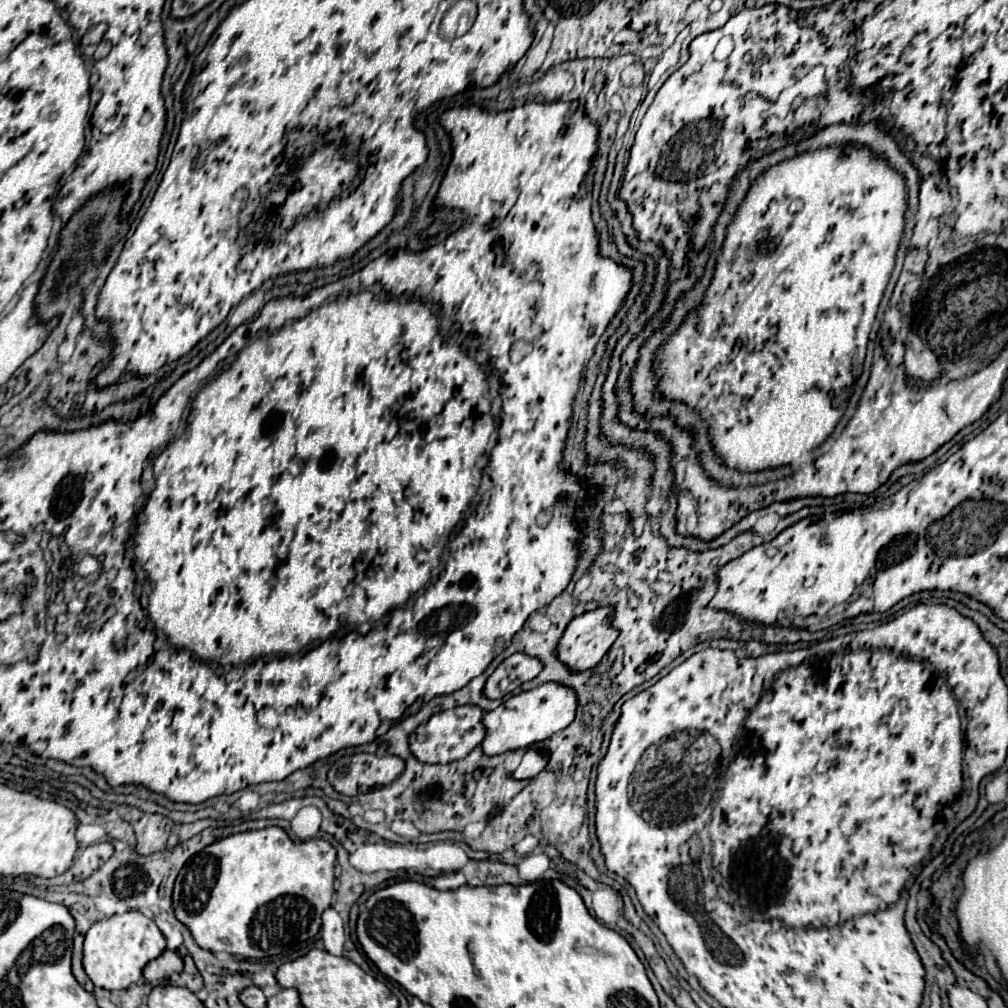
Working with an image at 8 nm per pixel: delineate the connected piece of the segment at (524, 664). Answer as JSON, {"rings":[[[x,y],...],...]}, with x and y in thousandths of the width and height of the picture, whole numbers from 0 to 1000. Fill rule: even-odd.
{"rings":[[[508,649],[496,657],[496,661],[486,669],[480,679],[482,692],[500,692],[502,688],[510,687],[512,681],[532,673],[538,667],[538,657],[526,653],[522,649]]]}

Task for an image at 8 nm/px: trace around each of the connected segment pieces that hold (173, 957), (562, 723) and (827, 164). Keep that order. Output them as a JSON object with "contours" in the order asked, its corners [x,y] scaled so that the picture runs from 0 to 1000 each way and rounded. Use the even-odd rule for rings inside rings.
{"contours":[[[[165,942],[161,948],[157,948],[155,952],[147,954],[145,960],[143,960],[143,970],[155,978],[155,976],[161,976],[165,974],[171,966],[177,966],[181,964],[183,956],[181,956],[181,950],[175,946],[175,944],[169,944]]],[[[544,677],[534,683],[510,688],[502,696],[498,696],[492,704],[478,708],[482,732],[478,734],[476,742],[482,750],[500,748],[500,746],[514,744],[514,742],[526,742],[528,738],[538,736],[546,732],[548,728],[565,720],[571,708],[571,698],[573,696],[571,696],[569,685],[552,677]]],[[[829,143],[829,145],[819,145],[819,147],[813,147],[813,149],[806,149],[806,151],[796,151],[796,153],[788,155],[788,157],[784,157],[784,159],[774,161],[772,165],[762,167],[760,171],[756,171],[756,173],[746,181],[746,185],[742,187],[738,198],[734,200],[734,204],[732,204],[732,208],[730,208],[730,212],[728,212],[728,218],[722,222],[720,236],[718,236],[718,242],[716,242],[716,248],[708,274],[706,274],[706,278],[704,278],[704,284],[698,288],[698,296],[696,296],[694,304],[688,306],[687,310],[683,310],[683,312],[679,313],[679,317],[677,317],[677,321],[673,323],[673,327],[663,333],[663,337],[651,347],[651,355],[649,355],[649,367],[651,367],[651,375],[653,375],[653,379],[651,379],[651,389],[655,389],[655,391],[657,391],[659,395],[663,395],[663,397],[673,397],[673,399],[679,399],[679,401],[687,403],[687,405],[690,407],[690,411],[694,411],[698,417],[702,417],[702,431],[704,431],[704,438],[706,438],[708,450],[710,450],[720,462],[724,462],[724,464],[728,464],[728,466],[734,466],[736,470],[746,470],[746,468],[776,464],[776,462],[782,462],[782,460],[786,460],[786,458],[806,458],[806,456],[808,456],[806,448],[808,448],[815,438],[819,438],[819,435],[827,429],[831,417],[837,413],[839,403],[841,403],[839,389],[843,387],[843,393],[845,393],[845,383],[847,383],[847,379],[851,377],[851,373],[855,371],[855,363],[857,363],[857,355],[859,355],[859,345],[861,345],[861,333],[863,333],[865,321],[867,321],[867,317],[869,317],[869,310],[871,310],[873,298],[875,298],[875,294],[877,294],[877,288],[879,288],[879,284],[881,284],[883,272],[885,272],[887,262],[889,262],[889,250],[891,250],[891,244],[893,244],[893,238],[895,238],[895,230],[897,230],[897,222],[899,222],[899,216],[897,216],[897,214],[899,214],[897,175],[895,175],[889,167],[885,167],[883,161],[881,161],[877,155],[865,151],[861,145],[831,145],[831,143]],[[724,333],[730,333],[728,343],[726,343],[726,339],[724,339]],[[704,359],[706,359],[706,365],[708,365],[708,359],[714,359],[714,363],[710,363],[708,369],[702,369],[702,367],[698,365],[698,361],[702,361],[702,365],[704,365]],[[681,363],[683,363],[683,365],[688,365],[688,363],[690,363],[690,365],[694,367],[694,371],[690,371],[688,377],[685,377],[685,375],[677,377],[677,375],[675,375],[675,365],[681,365]]]]}

